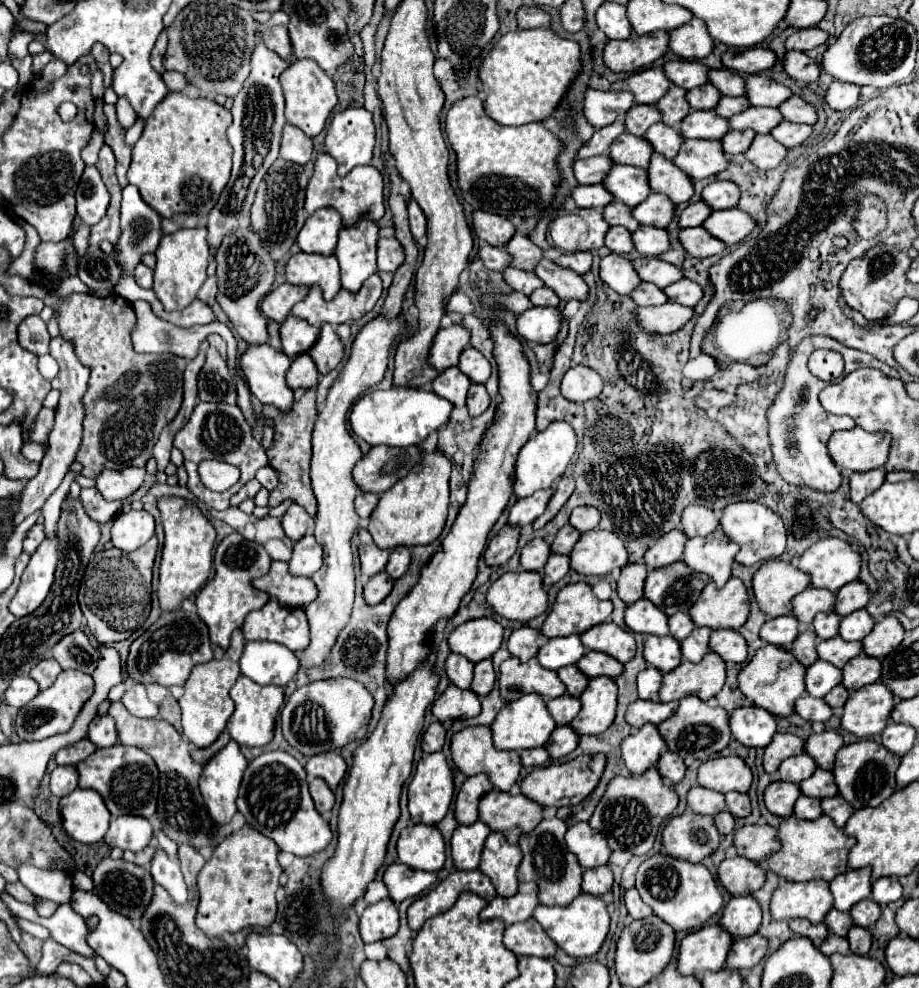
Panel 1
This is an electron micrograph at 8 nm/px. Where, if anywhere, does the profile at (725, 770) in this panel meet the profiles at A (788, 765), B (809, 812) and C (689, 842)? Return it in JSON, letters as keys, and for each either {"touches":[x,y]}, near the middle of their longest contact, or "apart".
{"A":"apart","B":"apart","C":"apart"}

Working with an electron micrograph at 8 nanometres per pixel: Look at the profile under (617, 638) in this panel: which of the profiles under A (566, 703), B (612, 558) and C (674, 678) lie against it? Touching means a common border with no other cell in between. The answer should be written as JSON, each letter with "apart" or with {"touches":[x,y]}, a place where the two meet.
{"A":"apart","B":"apart","C":"apart"}

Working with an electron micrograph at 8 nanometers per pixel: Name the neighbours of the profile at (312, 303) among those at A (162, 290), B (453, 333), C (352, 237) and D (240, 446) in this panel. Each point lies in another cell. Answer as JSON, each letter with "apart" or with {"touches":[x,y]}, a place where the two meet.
{"A":"apart","B":"apart","C":{"touches":[359,288]},"D":"apart"}

